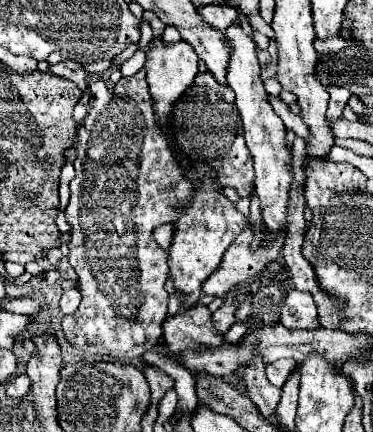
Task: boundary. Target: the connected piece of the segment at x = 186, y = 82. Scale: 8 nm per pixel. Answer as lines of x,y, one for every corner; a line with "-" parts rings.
157,36
157,38
153,38
149,42
145,70
147,70
149,92
151,92
151,96
155,100
155,114
159,116
163,132
167,132
167,118
171,116
173,102
179,98
179,94
183,94
193,84
193,78
197,74
197,64
199,64
199,56
195,54
195,50
191,48
189,42
179,40
179,42
169,44
161,36

